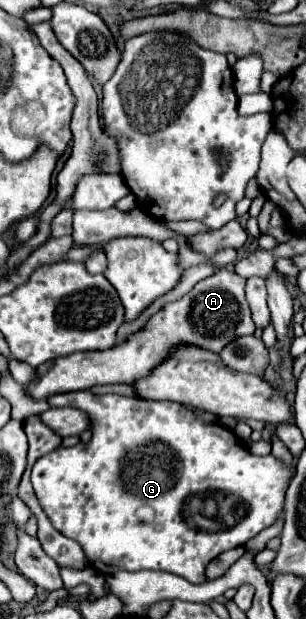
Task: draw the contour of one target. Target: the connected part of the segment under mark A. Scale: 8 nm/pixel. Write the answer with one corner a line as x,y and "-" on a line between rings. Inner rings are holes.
227,268
215,272
213,276
199,280
193,290
177,302
165,304
161,312
157,312
125,342
119,342
109,350
77,352
73,356
43,364
43,370
39,370
33,380
25,384
25,392
33,400
43,400
69,390
89,390
97,384
133,384
137,378
147,376
177,344
195,344
219,354
221,348
233,338
253,334
255,330
243,288
245,278
237,276
235,272

